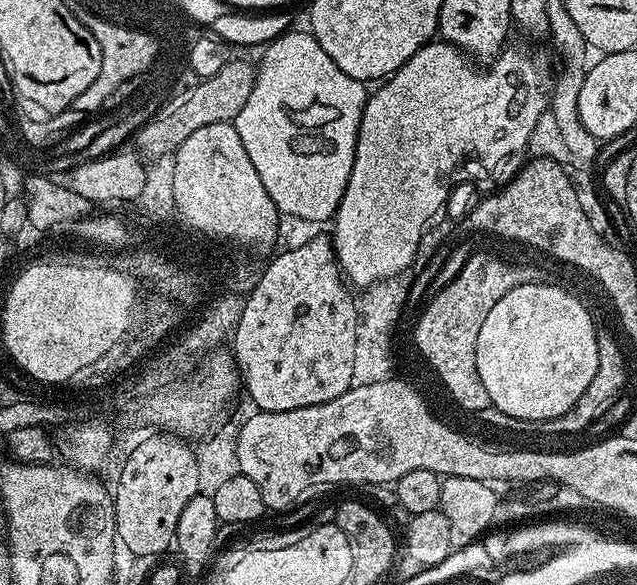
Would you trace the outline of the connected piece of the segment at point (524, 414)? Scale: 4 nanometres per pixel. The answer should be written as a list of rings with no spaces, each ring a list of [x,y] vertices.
[[[558,283],[526,284],[509,290],[509,294],[505,294],[505,298],[501,298],[501,302],[497,302],[497,306],[493,306],[493,310],[489,310],[489,318],[485,318],[485,322],[481,326],[481,334],[477,334],[477,373],[480,374],[481,381],[485,384],[485,390],[488,391],[491,399],[490,407],[496,413],[513,420],[549,420],[565,414],[577,402],[577,398],[581,398],[581,394],[585,394],[589,382],[593,382],[593,374],[597,374],[598,353],[595,323],[586,306],[572,292],[567,291]]]

